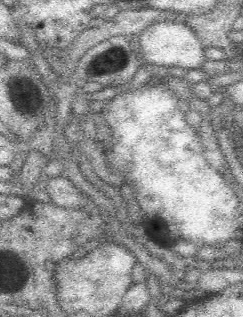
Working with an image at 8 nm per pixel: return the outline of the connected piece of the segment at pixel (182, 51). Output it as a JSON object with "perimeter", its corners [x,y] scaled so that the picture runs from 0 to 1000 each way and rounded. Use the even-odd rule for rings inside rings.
{"perimeter":[[[638,66],[568,117],[580,142],[572,183],[584,199],[691,211],[815,218],[844,196],[840,158],[811,110],[761,66]]]}

